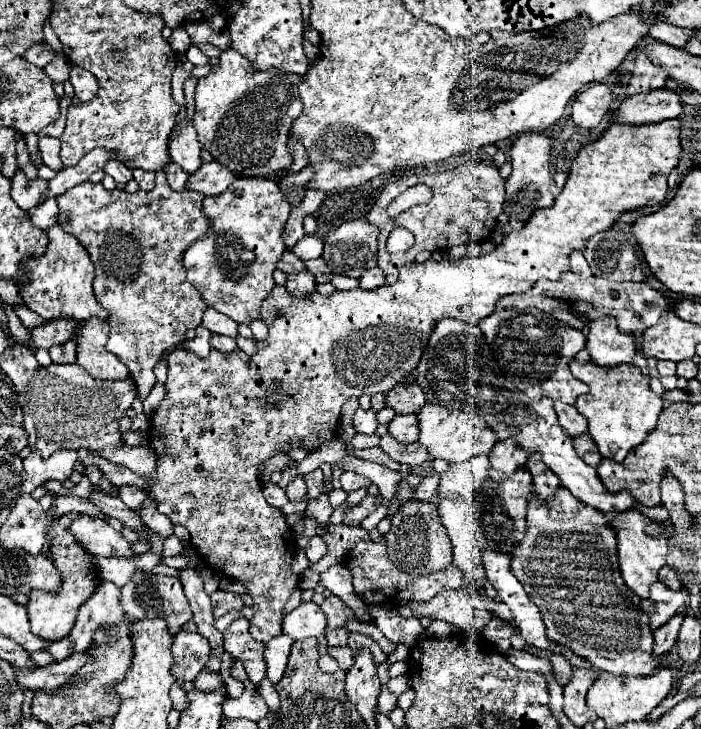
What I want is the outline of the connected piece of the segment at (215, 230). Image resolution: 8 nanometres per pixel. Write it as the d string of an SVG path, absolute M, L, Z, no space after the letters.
M237 178L227 192L203 200L203 212L211 224L207 234L193 242L183 256L187 280L197 286L209 306L237 324L259 318L261 302L275 286L273 270L285 250L281 230L289 210L289 200L269 178Z

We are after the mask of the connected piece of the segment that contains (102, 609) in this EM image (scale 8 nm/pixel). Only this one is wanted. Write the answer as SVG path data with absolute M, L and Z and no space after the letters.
M97 578L97 588L89 596L89 600L79 608L77 622L69 632L67 640L73 644L75 652L85 652L93 644L93 630L101 624L115 624L125 620L123 608L119 604L119 588L109 582Z

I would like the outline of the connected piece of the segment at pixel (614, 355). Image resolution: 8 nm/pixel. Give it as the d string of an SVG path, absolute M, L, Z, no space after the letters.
M603 316L589 322L587 352L591 354L591 362L599 366L617 366L623 362L631 364L635 356L635 342L631 334L619 332L613 316Z

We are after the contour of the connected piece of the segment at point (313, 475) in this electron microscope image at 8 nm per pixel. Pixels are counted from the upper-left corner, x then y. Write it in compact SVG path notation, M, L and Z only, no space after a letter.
M313 470L313 472L305 474L303 478L305 478L305 484L307 484L307 498L313 500L323 488L323 474L321 474L321 470Z

